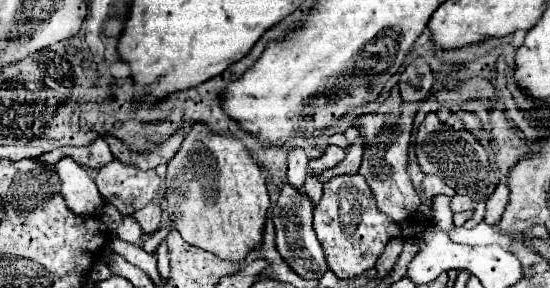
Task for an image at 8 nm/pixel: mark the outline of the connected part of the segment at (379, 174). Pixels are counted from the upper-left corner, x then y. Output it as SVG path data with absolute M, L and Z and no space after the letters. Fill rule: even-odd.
M394 86L388 94L388 98L382 102L380 112L374 114L362 114L354 118L354 126L360 130L362 138L358 136L354 144L348 146L346 158L336 164L334 168L328 168L322 172L322 182L328 182L332 176L338 174L356 174L360 172L368 186L372 188L374 200L378 208L392 218L394 222L402 222L414 216L420 200L412 186L410 174L408 174L408 150L410 150L410 134L412 134L412 122L420 108L420 102L404 102L400 96L398 86ZM362 140L364 140L364 156L362 156ZM362 160L362 166L360 166Z

